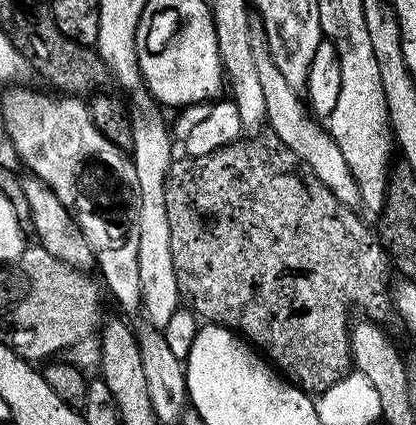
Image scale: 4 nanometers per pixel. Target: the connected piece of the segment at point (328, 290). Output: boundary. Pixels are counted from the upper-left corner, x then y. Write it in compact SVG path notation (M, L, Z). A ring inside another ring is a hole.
M244 136L235 142L231 142L228 146L223 146L221 150L215 150L210 152L206 156L198 156L197 158L190 158L187 156L180 156L180 159L173 161L171 165L167 167L167 174L164 177L164 195L166 196L166 220L170 220L170 256L174 260L174 272L176 273L176 279L178 280L178 288L181 295L186 299L187 305L191 307L193 311L201 319L204 318L208 322L213 322L216 326L225 326L228 330L237 330L244 338L249 338L274 365L277 366L279 373L283 375L285 379L291 385L297 386L302 391L323 392L336 381L337 378L344 377L350 369L350 351L348 348L348 331L350 329L350 317L348 313L351 312L352 306L380 306L384 302L384 273L390 270L390 263L388 255L384 252L384 247L380 245L377 235L368 231L368 226L359 218L357 211L348 206L344 206L342 203L337 202L335 195L326 188L325 184L322 184L321 180L318 180L318 176L314 174L307 166L301 162L301 160L286 146L273 136Z

